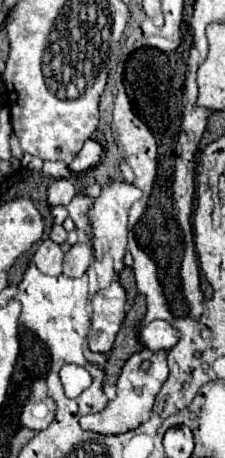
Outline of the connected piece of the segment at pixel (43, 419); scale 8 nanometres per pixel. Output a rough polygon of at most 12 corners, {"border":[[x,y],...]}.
{"border":[[29,398],[21,424],[37,432],[55,420],[53,398]]}

